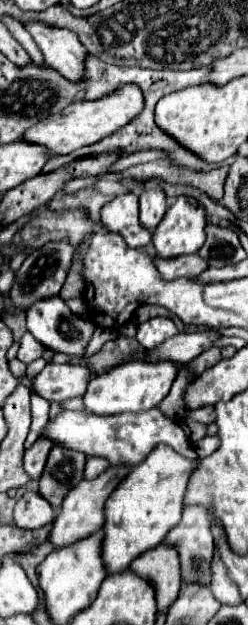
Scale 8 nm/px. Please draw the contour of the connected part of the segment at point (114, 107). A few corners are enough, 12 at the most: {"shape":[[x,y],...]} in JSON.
{"shape":[[138,87],[78,101],[22,139],[68,155],[142,111]]}

